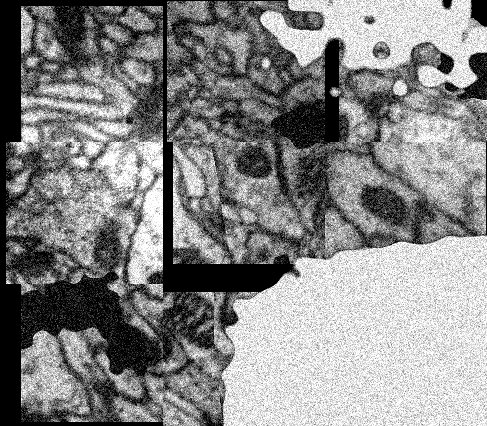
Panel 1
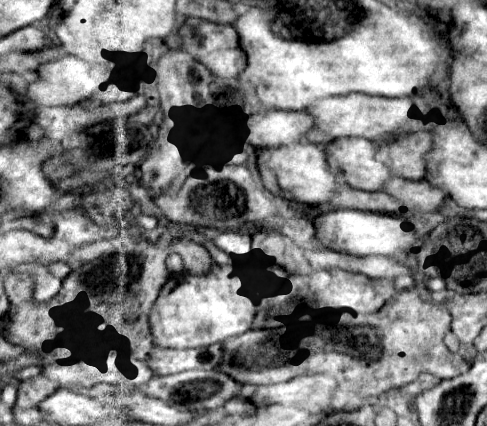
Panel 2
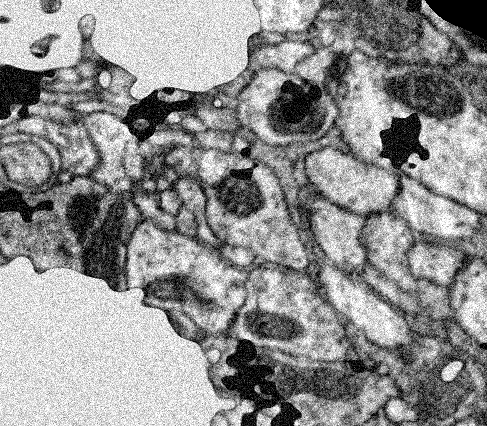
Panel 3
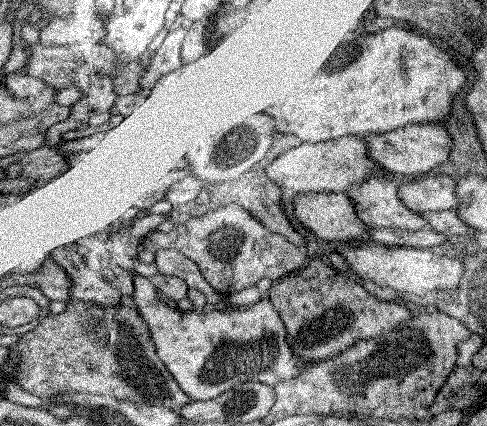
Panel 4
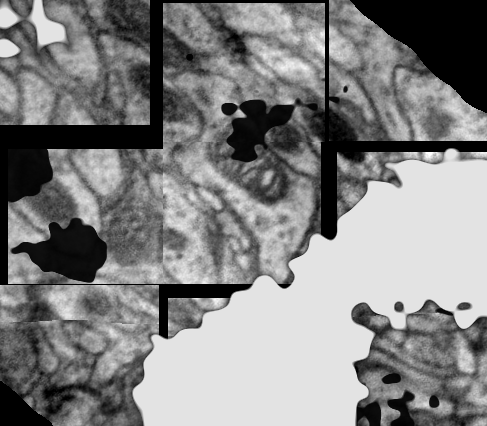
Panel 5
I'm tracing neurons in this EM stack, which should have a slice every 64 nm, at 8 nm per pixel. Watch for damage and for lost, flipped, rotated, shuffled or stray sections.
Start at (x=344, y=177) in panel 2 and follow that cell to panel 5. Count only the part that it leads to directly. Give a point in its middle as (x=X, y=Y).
(x=37, y=105)

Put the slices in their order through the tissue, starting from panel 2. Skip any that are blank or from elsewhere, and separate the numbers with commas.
2, 3, 4, 1, 5

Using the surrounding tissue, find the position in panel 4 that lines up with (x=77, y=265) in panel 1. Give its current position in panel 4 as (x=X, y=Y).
(x=130, y=402)

